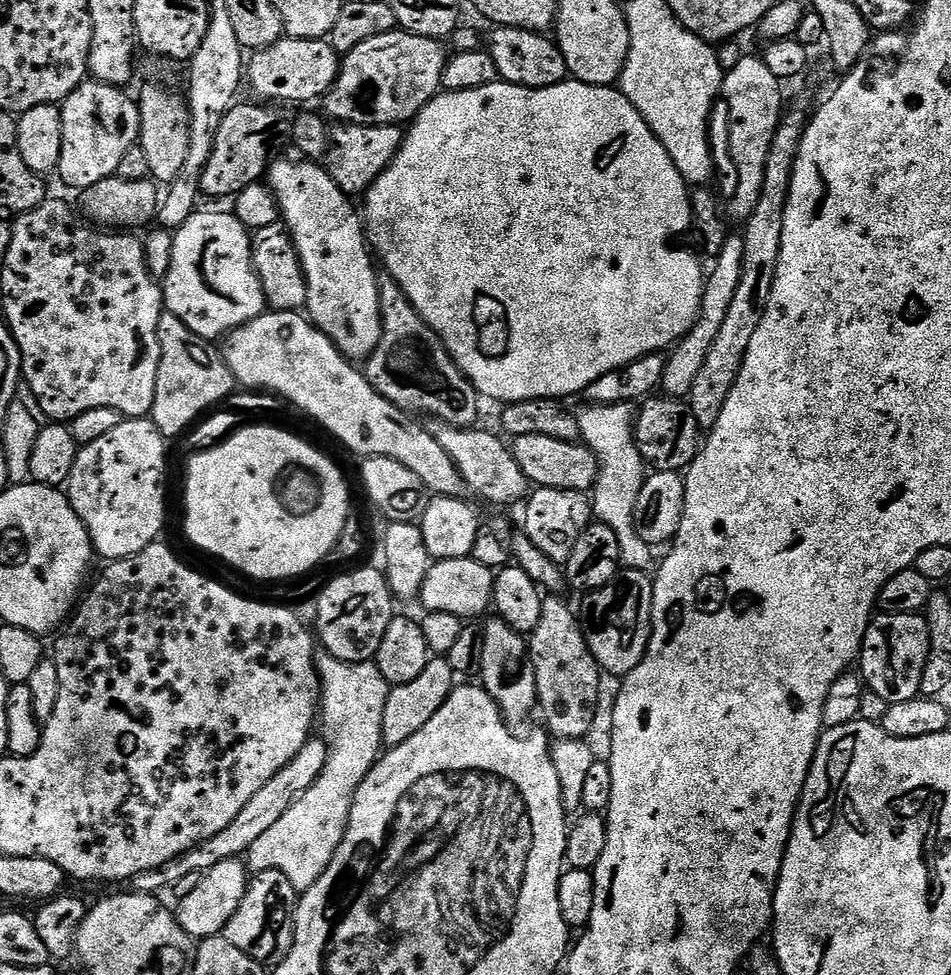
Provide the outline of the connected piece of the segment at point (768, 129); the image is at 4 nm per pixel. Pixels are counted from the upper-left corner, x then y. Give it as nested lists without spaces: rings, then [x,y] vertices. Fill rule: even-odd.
[[[741,55],[738,66],[727,69],[722,85],[722,104],[728,107],[728,156],[736,167],[736,193],[726,207],[729,221],[743,222],[754,214],[758,197],[762,194],[762,178],[766,174],[766,158],[770,142],[782,122],[785,111],[784,96],[780,93],[782,82],[770,74],[766,62],[759,55]]]

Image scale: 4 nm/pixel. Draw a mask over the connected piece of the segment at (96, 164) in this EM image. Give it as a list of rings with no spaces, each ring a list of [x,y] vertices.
[[[89,79],[75,88],[72,93],[62,101],[60,113],[62,114],[62,154],[58,177],[64,184],[72,188],[83,190],[116,176],[118,162],[126,150],[137,147],[140,139],[140,106],[135,99],[127,96],[124,88],[115,88],[109,84],[100,84],[94,79]]]

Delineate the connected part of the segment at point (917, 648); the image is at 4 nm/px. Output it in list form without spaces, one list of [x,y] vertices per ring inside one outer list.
[[[885,612],[868,625],[864,644],[860,647],[858,672],[867,691],[886,698],[888,704],[915,700],[920,695],[922,674],[930,654],[930,630],[927,619],[915,612]]]

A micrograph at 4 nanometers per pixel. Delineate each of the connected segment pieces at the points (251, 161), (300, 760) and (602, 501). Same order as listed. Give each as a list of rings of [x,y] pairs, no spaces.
[[[237,103],[226,114],[226,118],[222,118],[222,126],[218,126],[218,138],[214,138],[214,154],[210,154],[206,170],[202,170],[200,191],[205,197],[235,198],[242,190],[246,190],[246,186],[263,181],[269,164],[277,155],[276,147],[283,142],[284,135],[289,135],[289,121],[284,121],[284,112],[280,109],[283,107],[255,103]]]
[[[308,739],[306,746],[302,746],[302,750],[298,750],[298,754],[294,754],[294,758],[290,758],[290,762],[286,762],[286,766],[282,766],[282,770],[278,770],[278,774],[274,774],[274,778],[270,778],[270,782],[266,782],[266,786],[262,786],[262,790],[258,790],[258,794],[250,798],[250,802],[246,802],[246,806],[242,806],[238,818],[234,818],[234,822],[230,822],[226,830],[214,834],[214,838],[206,838],[206,842],[166,862],[166,866],[158,870],[138,874],[130,882],[131,891],[156,894],[159,893],[159,888],[164,888],[167,884],[168,887],[175,886],[178,878],[186,878],[186,874],[191,872],[203,874],[218,866],[218,862],[241,859],[250,850],[250,846],[254,846],[254,842],[258,842],[258,838],[262,838],[262,834],[266,834],[266,830],[270,830],[270,826],[274,826],[274,822],[278,822],[278,818],[286,814],[288,807],[298,798],[302,798],[302,794],[306,794],[310,786],[314,786],[314,782],[322,774],[322,766],[326,766],[330,744],[327,739],[325,741],[316,739]]]
[[[588,404],[579,409],[578,426],[580,440],[588,445],[600,467],[596,484],[590,490],[593,517],[614,530],[618,538],[620,563],[625,569],[651,573],[654,568],[653,545],[642,542],[642,538],[638,538],[638,530],[634,530],[634,502],[638,502],[638,494],[646,479],[646,465],[636,445],[633,405]]]

